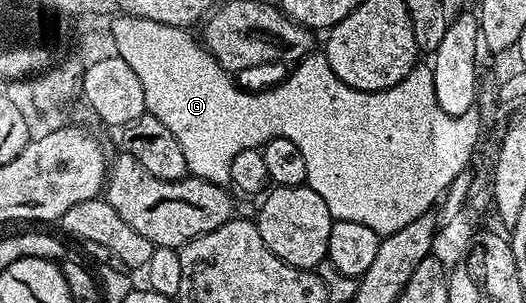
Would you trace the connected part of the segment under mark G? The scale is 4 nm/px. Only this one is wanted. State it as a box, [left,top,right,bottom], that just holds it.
[110,16,480,235]

